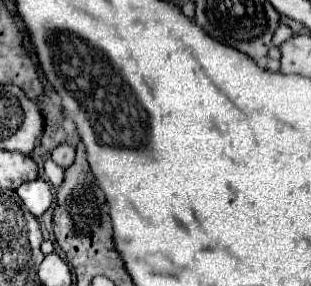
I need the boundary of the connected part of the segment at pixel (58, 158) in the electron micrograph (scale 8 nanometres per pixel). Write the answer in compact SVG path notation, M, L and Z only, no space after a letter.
M68 143L56 147L56 149L52 151L52 161L54 161L56 165L60 165L62 169L68 169L68 167L74 163L74 149L72 149Z

